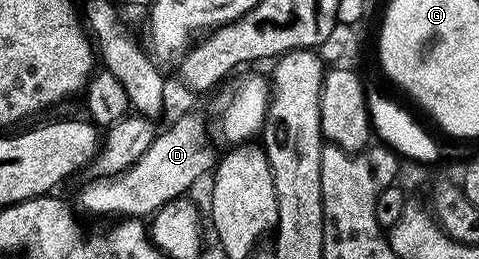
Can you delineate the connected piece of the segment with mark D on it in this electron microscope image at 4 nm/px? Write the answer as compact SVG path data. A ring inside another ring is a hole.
M180 115L168 127L157 134L156 139L132 167L112 178L93 178L80 191L80 203L96 215L116 215L112 217L148 217L172 199L179 199L203 177L213 170L217 162L217 152L208 148L208 127L200 115Z

